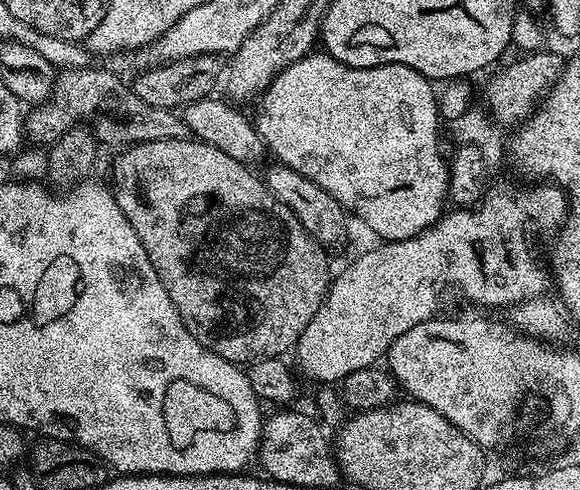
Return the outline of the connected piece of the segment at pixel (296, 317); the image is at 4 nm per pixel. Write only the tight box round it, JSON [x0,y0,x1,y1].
[112,139,332,365]

